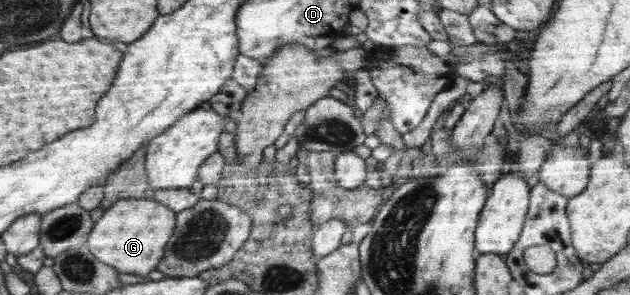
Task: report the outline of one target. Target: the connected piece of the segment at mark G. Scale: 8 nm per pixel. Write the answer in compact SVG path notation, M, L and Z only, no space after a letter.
M128 198L118 201L104 212L94 223L94 229L87 237L87 248L101 263L108 263L120 274L133 274L147 278L158 269L164 257L165 247L173 234L177 212L166 204L150 198Z

